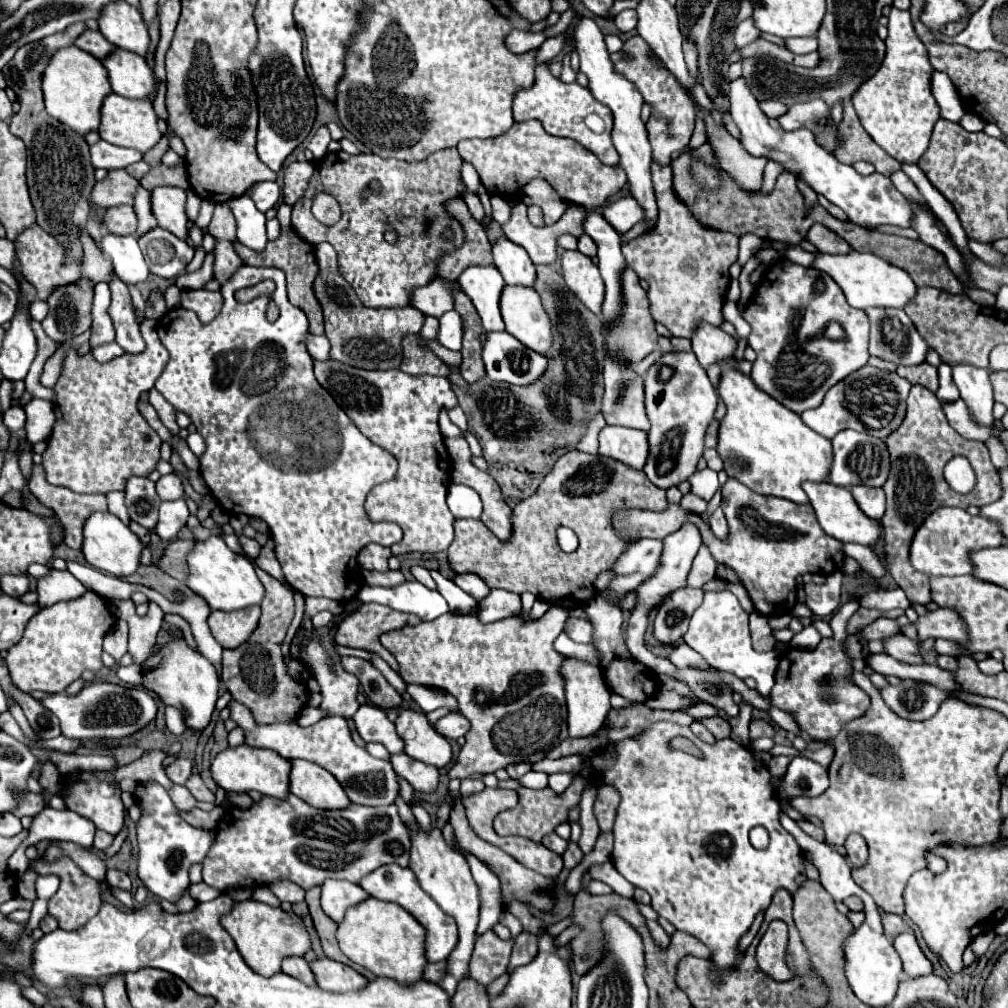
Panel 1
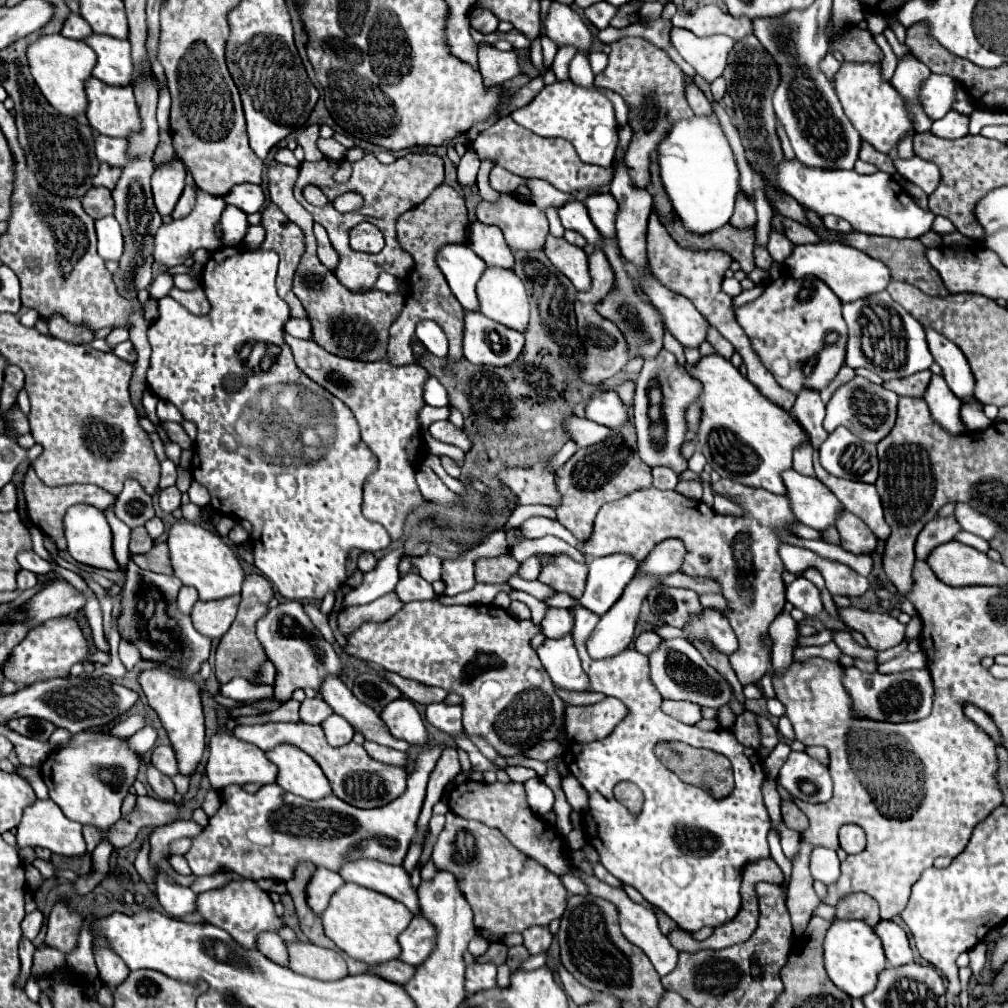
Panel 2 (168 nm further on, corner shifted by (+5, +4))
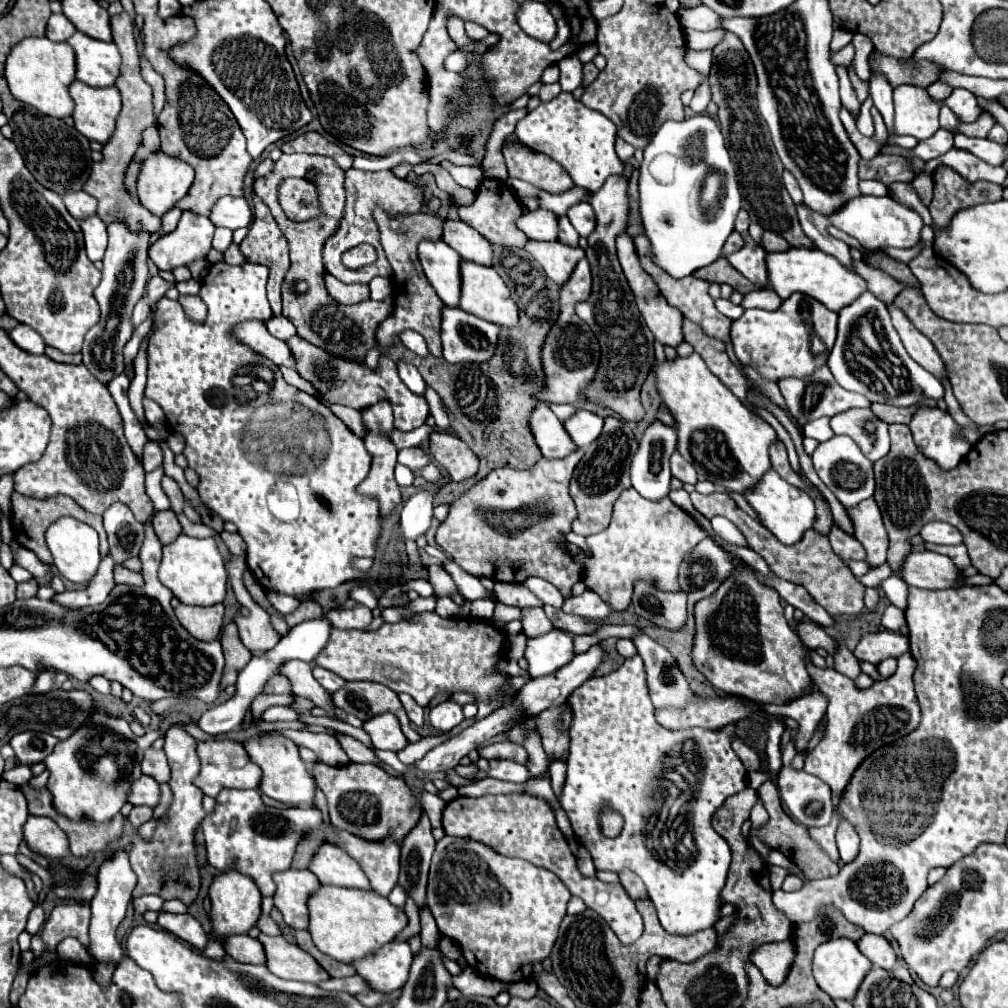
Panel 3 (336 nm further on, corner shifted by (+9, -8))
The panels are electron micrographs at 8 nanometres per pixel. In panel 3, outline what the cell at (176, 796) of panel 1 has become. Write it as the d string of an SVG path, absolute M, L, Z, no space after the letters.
M142 775L138 781L134 781L134 785L130 787L130 797L126 797L126 801L130 805L148 805L148 807L154 807L158 803L158 797L160 797L160 791L158 791L158 783L148 777L148 775Z

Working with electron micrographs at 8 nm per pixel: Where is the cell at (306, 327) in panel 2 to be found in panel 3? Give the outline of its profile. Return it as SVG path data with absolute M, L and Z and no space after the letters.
M272 315L270 321L266 321L264 325L270 331L270 335L274 335L276 339L282 339L282 341L296 335L296 327L284 315Z

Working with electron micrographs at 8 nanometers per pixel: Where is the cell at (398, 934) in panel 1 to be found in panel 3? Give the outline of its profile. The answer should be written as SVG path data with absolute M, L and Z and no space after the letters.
M320 885L318 891L314 891L314 895L308 897L308 911L310 911L308 931L312 933L314 945L322 953L344 963L362 959L370 955L374 949L394 941L394 937L408 923L404 911L394 907L386 897L374 891L334 887L334 885Z

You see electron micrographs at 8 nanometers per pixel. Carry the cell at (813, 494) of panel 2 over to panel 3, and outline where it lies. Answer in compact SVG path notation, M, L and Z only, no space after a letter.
M768 469L764 473L762 481L758 481L754 485L754 489L748 489L744 493L744 499L754 509L754 513L758 515L758 521L762 523L762 527L766 527L784 545L798 543L802 539L804 531L812 529L814 501L802 489L798 489L798 487L794 489L794 485L780 479L778 473L774 473L774 469Z

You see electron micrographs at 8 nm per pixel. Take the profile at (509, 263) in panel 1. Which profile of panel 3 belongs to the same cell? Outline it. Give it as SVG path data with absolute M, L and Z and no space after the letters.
M446 219L442 241L446 241L454 251L458 251L460 257L466 261L492 265L492 245L468 223Z

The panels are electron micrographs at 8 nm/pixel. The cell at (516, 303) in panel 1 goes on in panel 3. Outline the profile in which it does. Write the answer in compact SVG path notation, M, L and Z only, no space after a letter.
M462 261L462 293L460 293L460 309L492 321L496 325L514 327L518 325L518 307L510 297L510 289L502 281L502 277L492 269L472 261Z

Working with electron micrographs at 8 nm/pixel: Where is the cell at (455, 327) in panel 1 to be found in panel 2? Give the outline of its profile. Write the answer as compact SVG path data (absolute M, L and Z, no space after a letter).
M420 321L416 325L416 337L426 345L430 353L434 353L436 357L446 357L448 341L442 333L442 327L436 321Z

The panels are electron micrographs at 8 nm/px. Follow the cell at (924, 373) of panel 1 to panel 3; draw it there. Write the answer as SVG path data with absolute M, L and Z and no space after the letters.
M880 403L870 405L870 409L880 421L886 421L888 425L890 423L904 423L904 425L908 425L912 415L916 413L914 407L892 407L892 405L880 405Z

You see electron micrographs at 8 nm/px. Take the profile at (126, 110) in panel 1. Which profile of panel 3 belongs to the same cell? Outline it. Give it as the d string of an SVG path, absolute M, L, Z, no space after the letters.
M82 81L70 85L70 97L74 99L74 127L90 141L106 143L114 133L116 117L122 109L118 89L96 89Z

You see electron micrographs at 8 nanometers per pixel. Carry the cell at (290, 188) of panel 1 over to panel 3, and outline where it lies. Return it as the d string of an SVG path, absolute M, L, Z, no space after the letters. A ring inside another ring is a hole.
M294 153L294 155L282 155L276 163L274 169L254 181L254 191L256 195L268 205L272 211L272 217L276 219L280 231L288 239L290 245L290 269L284 277L282 283L282 315L288 317L298 335L322 349L326 349L332 355L340 355L346 359L358 359L362 361L366 353L374 347L376 339L376 327L382 323L390 311L392 311L392 299L366 299L354 305L342 305L334 301L326 287L324 287L324 261L322 261L322 247L326 239L338 229L342 217L344 217L344 171L338 167L338 163L330 157L322 155L306 155L306 153ZM314 169L318 175L308 177L308 171ZM286 177L302 177L310 179L316 189L318 189L318 207L320 215L314 219L308 219L306 223L294 223L290 221L278 203L278 183ZM304 285L304 289L300 289Z

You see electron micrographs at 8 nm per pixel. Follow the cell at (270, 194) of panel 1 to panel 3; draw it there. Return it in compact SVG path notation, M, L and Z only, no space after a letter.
M220 197L214 207L210 209L208 219L216 225L216 227L226 227L226 229L240 229L240 227L248 227L252 221L252 211L246 203L244 197Z

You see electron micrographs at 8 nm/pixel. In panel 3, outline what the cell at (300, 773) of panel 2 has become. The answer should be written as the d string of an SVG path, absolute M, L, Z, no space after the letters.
M268 731L264 735L256 735L244 741L244 749L248 751L248 757L262 769L262 779L258 789L280 801L286 805L294 805L294 807L312 807L312 799L314 799L314 777L308 773L306 763L300 759L298 753L298 745L284 737L282 733L276 731Z

